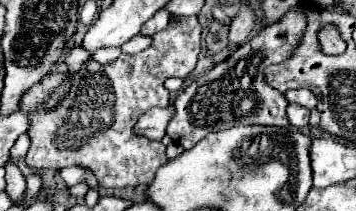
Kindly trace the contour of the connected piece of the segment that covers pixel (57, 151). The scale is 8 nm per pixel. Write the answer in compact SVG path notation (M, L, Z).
M177 17L177 23L169 23L167 29L153 35L153 45L143 53L137 53L137 55L123 53L111 65L99 65L91 59L85 65L85 71L81 71L81 75L73 79L73 95L69 95L69 99L65 99L65 103L61 103L57 111L41 111L41 99L53 93L53 87L61 83L61 73L47 75L21 101L21 111L33 111L33 127L27 131L31 137L31 147L25 159L27 165L33 169L63 169L63 167L79 165L79 167L91 169L101 187L135 187L135 185L149 183L155 171L167 163L165 145L133 135L133 125L137 123L139 115L147 113L151 107L169 105L169 91L163 87L163 81L167 77L185 79L195 69L197 57L201 51L199 35L201 35L201 27L197 17Z

